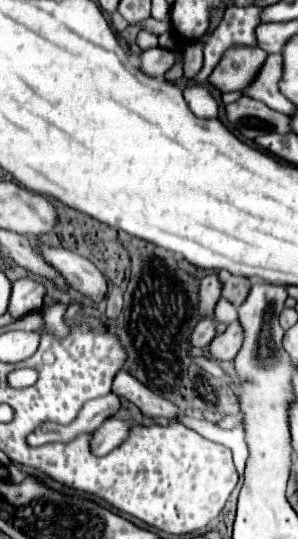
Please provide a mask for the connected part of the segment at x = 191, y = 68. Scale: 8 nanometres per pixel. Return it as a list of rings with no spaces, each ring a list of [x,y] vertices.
[[[194,44],[192,48],[186,48],[186,60],[184,60],[184,78],[192,78],[202,68],[202,44]]]

